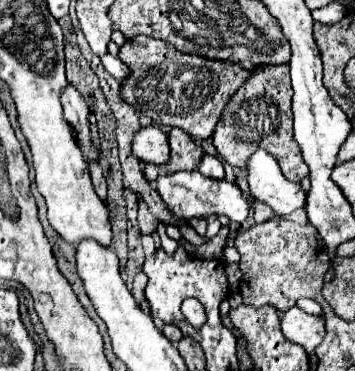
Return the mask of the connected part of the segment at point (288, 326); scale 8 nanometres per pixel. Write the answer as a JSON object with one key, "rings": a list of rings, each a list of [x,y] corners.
{"rings":[[[289,308],[281,314],[281,330],[287,340],[299,344],[305,348],[305,352],[315,352],[315,348],[323,342],[325,330],[325,318],[307,314],[299,308]]]}

